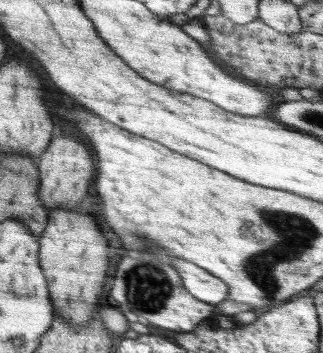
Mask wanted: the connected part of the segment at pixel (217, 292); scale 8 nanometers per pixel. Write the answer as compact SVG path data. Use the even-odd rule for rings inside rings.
M170 259L169 265L178 272L184 287L200 301L216 305L228 299L228 286L202 267L184 259Z

